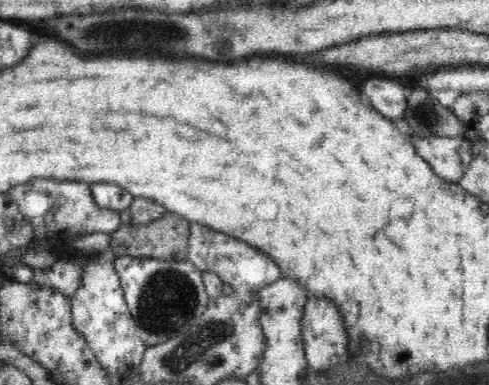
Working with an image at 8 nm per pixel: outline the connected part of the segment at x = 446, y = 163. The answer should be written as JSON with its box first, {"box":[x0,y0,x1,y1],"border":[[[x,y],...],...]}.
{"box":[409,136,473,182],"border":[[[409,136],[418,155],[443,179],[458,182],[472,161],[473,146],[464,137]]]}

